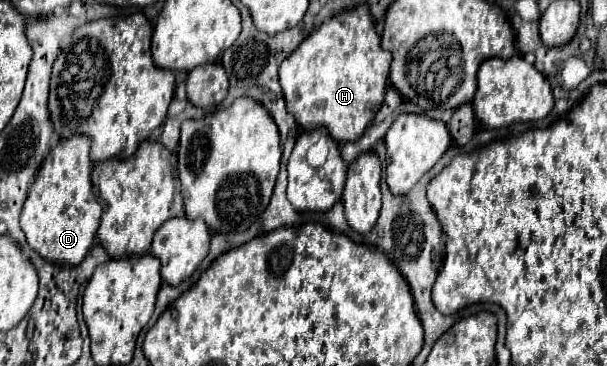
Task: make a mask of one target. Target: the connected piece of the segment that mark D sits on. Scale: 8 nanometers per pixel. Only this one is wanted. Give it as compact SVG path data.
M75 136L51 148L25 200L21 228L27 236L27 244L49 262L79 264L95 242L101 204L91 186L93 164L89 160L89 146L91 142L87 136Z

